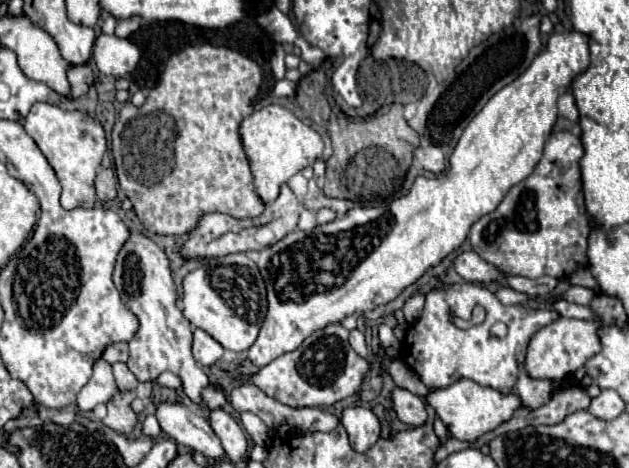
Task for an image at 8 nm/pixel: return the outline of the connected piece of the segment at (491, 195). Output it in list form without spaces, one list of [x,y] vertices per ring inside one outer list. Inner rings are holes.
[[[553,18],[553,22],[555,32],[551,34],[547,48],[517,80],[501,88],[463,130],[459,146],[453,152],[457,154],[457,160],[451,160],[449,172],[441,172],[435,178],[417,176],[409,192],[401,198],[393,198],[389,206],[351,208],[329,224],[317,226],[311,232],[293,230],[277,244],[259,250],[257,266],[267,286],[269,310],[255,344],[247,350],[247,358],[253,364],[259,368],[267,366],[267,362],[273,362],[281,354],[297,350],[307,334],[323,330],[323,326],[331,326],[335,322],[341,324],[351,314],[365,314],[395,300],[429,268],[441,264],[453,250],[457,250],[465,242],[471,224],[493,212],[507,190],[533,172],[541,158],[545,138],[557,120],[557,98],[569,90],[571,80],[589,64],[587,36],[579,32],[565,34],[559,20]]]

